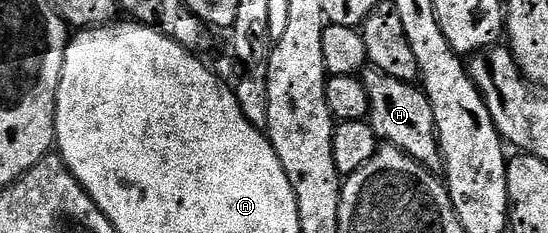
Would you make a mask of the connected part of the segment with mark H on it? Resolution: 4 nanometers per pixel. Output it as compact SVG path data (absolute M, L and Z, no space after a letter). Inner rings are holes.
M367 68L362 71L363 85L369 92L369 121L376 135L384 143L405 152L417 160L429 171L439 172L443 169L443 154L439 150L439 136L435 133L435 117L426 94L418 85L393 80L379 70Z

